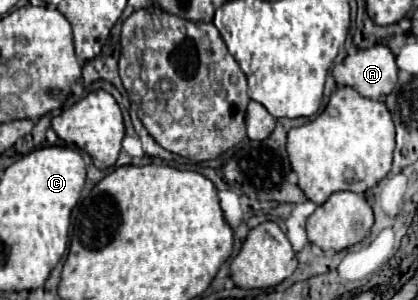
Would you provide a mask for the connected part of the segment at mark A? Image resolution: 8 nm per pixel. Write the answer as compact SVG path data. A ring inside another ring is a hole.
M374 45L348 55L332 71L336 85L356 89L368 99L384 99L396 85L398 67L386 45Z

